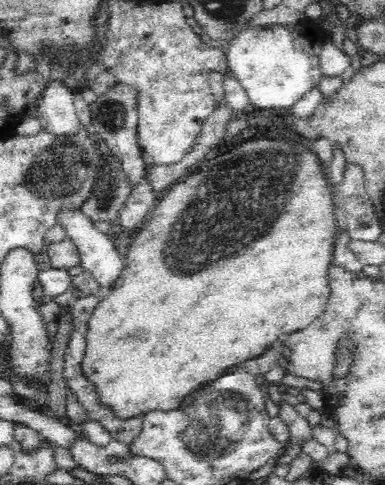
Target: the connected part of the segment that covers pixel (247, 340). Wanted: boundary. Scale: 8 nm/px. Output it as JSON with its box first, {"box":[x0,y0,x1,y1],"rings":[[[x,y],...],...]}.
{"box":[82,138,335,420],"rings":[[[256,138],[254,140],[246,141],[242,143],[242,146],[238,146],[236,150],[232,152],[226,152],[226,154],[220,154],[216,156],[214,160],[206,162],[200,166],[200,172],[194,174],[187,174],[186,179],[178,180],[178,182],[171,185],[166,191],[159,196],[157,204],[152,208],[152,211],[148,214],[147,221],[140,226],[139,232],[136,232],[136,236],[132,239],[132,243],[129,245],[129,249],[125,255],[125,265],[118,275],[118,278],[112,283],[112,286],[108,288],[108,294],[102,298],[102,300],[96,303],[93,308],[90,319],[87,320],[86,329],[86,354],[84,354],[84,360],[82,360],[82,374],[86,376],[88,382],[92,382],[96,394],[98,394],[98,402],[100,405],[106,407],[114,413],[114,416],[118,416],[118,419],[129,420],[135,418],[138,415],[146,415],[155,412],[170,412],[178,410],[185,402],[187,397],[190,397],[194,392],[201,390],[204,386],[208,386],[208,382],[214,382],[218,378],[222,378],[225,374],[236,369],[236,364],[242,364],[250,358],[256,359],[266,349],[271,347],[274,340],[285,336],[288,333],[303,329],[307,327],[313,318],[316,318],[325,307],[330,294],[329,285],[327,284],[327,270],[331,264],[333,242],[335,239],[335,216],[333,212],[334,197],[332,197],[332,189],[330,183],[328,183],[327,177],[322,176],[322,166],[318,164],[316,156],[312,152],[308,152],[306,147],[298,146],[298,143],[283,139],[273,138]]]}

